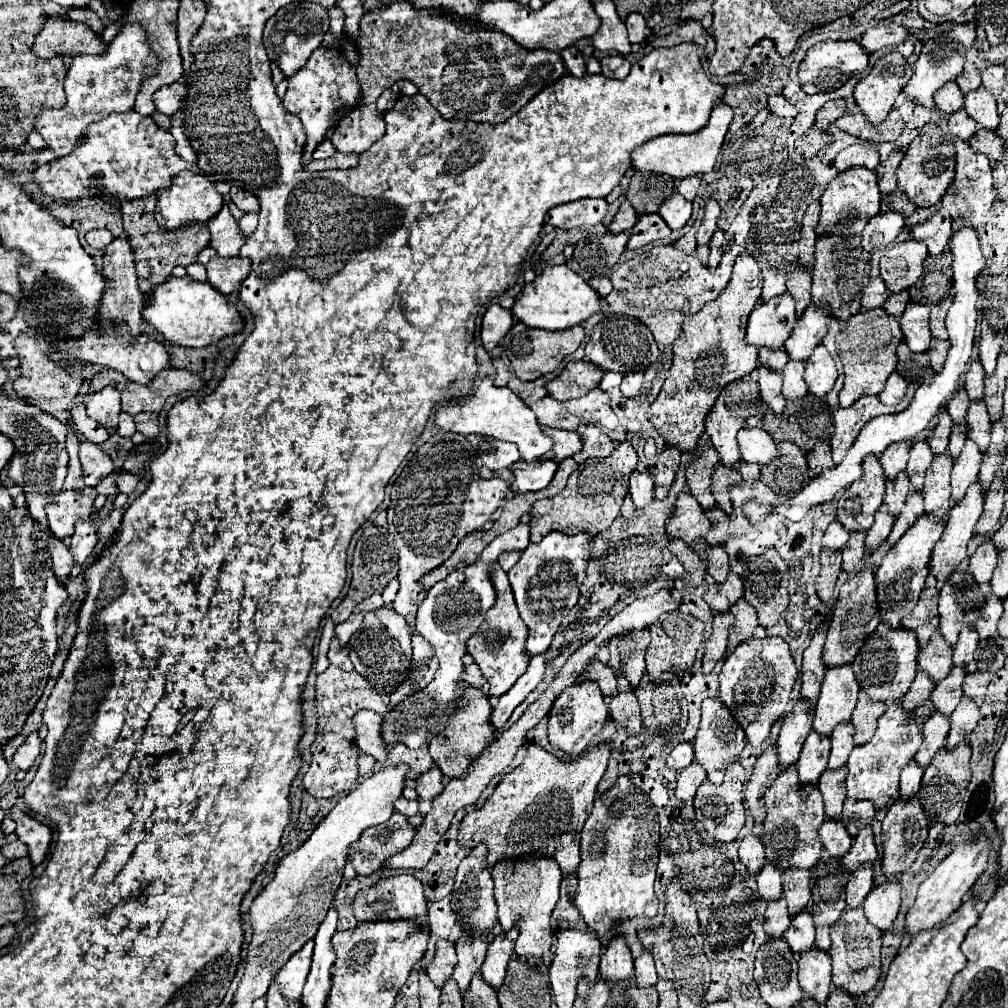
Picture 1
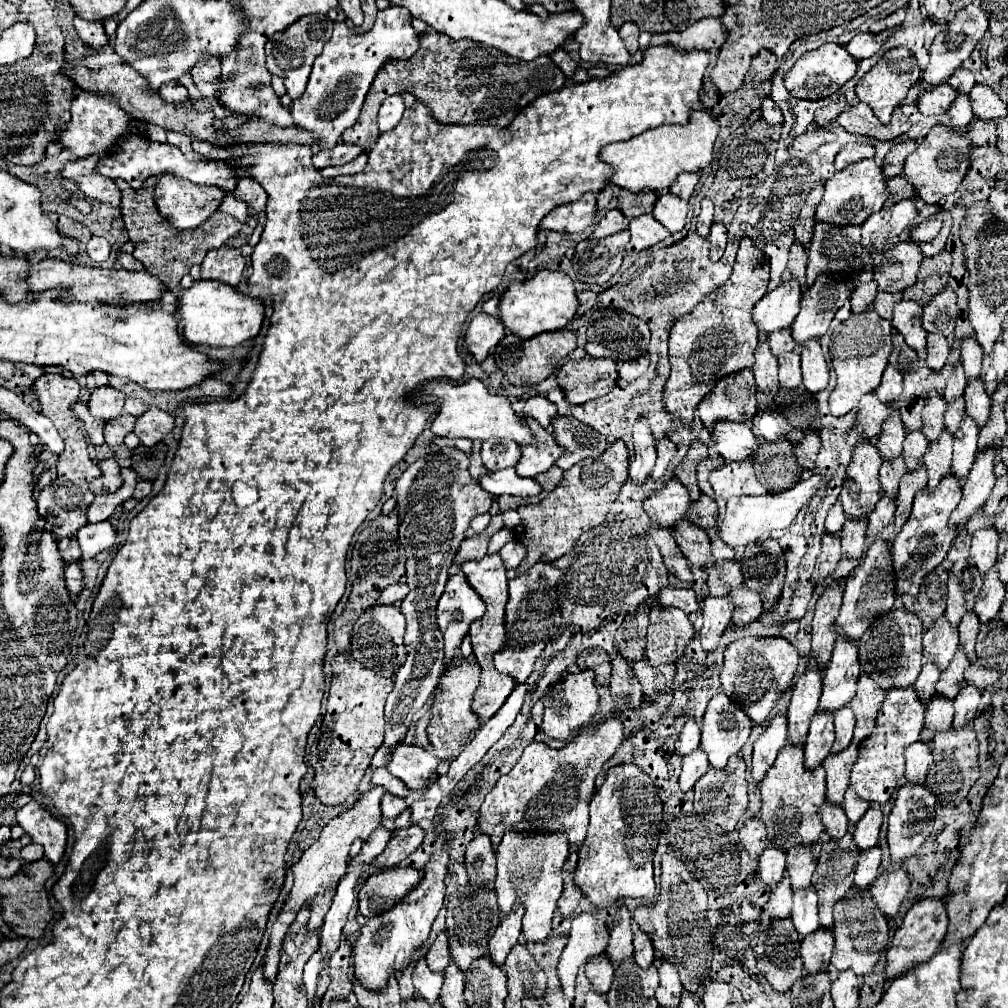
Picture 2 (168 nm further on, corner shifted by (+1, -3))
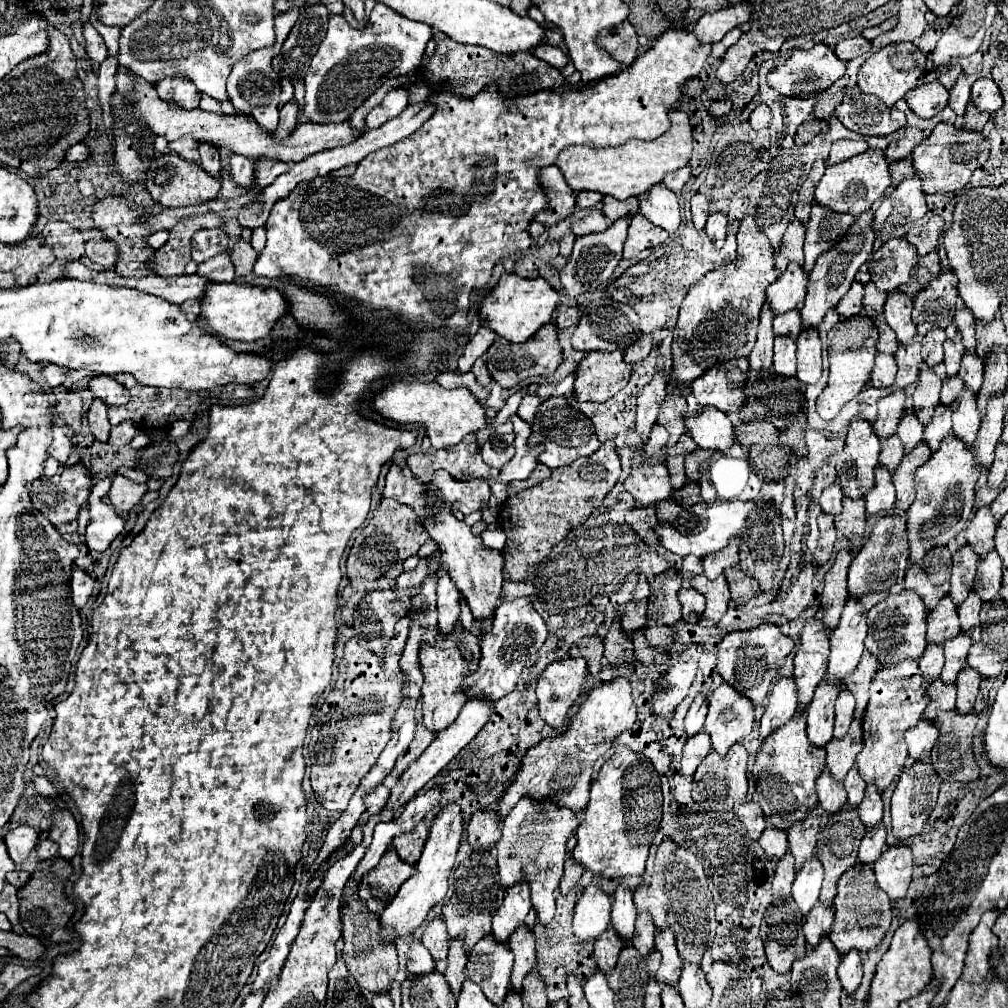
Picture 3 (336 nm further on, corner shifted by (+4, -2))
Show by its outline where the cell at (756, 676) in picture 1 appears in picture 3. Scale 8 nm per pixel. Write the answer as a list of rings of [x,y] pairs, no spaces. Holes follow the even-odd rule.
[[[763,623],[755,629],[747,631],[731,631],[723,637],[717,653],[717,671],[725,683],[729,683],[735,691],[745,695],[751,703],[761,705],[767,697],[771,685],[779,679],[779,669],[785,663],[785,657],[793,651],[795,643],[791,637],[779,633],[777,625]]]

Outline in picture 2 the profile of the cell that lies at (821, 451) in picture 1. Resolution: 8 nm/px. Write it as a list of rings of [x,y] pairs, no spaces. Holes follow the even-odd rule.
[[[808,432],[800,440],[800,444],[794,446],[794,454],[796,454],[798,462],[802,464],[802,468],[808,468],[808,470],[814,468],[814,460],[816,460],[818,450],[820,450],[820,438],[814,432]]]

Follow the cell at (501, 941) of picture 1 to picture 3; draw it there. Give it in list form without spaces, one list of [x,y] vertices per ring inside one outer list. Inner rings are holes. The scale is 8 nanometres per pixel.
[[[515,883],[511,889],[507,889],[505,901],[493,917],[493,937],[499,943],[507,943],[509,935],[523,923],[529,909],[531,909],[529,885]]]

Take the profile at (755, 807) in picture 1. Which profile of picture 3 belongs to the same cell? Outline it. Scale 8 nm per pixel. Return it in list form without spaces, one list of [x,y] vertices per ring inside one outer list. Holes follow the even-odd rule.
[[[779,679],[769,695],[769,705],[761,717],[759,739],[769,737],[777,727],[783,727],[797,713],[797,687],[793,679]]]

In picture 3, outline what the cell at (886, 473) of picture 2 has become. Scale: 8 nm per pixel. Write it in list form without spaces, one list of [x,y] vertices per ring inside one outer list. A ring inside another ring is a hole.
[[[895,435],[895,439],[887,439],[887,441],[881,445],[879,465],[893,473],[893,471],[899,467],[899,463],[901,463],[903,455],[905,455],[903,445],[901,445],[901,441],[899,441],[899,439],[897,439],[897,435]]]

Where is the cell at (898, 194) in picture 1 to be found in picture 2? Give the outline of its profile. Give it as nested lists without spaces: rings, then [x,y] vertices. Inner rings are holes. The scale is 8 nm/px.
[[[894,176],[892,180],[888,180],[888,188],[890,188],[890,200],[886,202],[886,206],[892,206],[894,202],[902,200],[902,198],[914,198],[914,188],[912,182],[908,182],[908,178],[904,176]]]

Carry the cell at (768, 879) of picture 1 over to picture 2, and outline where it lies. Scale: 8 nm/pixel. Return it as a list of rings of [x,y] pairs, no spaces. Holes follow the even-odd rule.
[[[768,846],[762,854],[760,854],[760,876],[762,876],[762,882],[772,886],[772,884],[778,884],[780,878],[784,876],[784,870],[786,870],[786,854],[784,850],[776,848],[776,846]]]

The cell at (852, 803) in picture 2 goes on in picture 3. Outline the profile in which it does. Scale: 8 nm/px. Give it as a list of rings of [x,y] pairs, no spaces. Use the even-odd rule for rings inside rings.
[[[853,767],[853,769],[847,773],[843,785],[845,785],[845,791],[847,791],[847,803],[849,803],[851,807],[859,807],[859,803],[861,803],[861,799],[863,799],[863,795],[865,795],[867,783],[859,777],[857,767]]]

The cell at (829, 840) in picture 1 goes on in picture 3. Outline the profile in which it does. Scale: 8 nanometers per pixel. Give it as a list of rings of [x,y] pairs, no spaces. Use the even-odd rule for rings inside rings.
[[[823,771],[821,779],[817,779],[817,797],[819,797],[819,805],[827,813],[837,813],[847,803],[847,793],[843,789],[843,783],[833,781],[827,771]]]

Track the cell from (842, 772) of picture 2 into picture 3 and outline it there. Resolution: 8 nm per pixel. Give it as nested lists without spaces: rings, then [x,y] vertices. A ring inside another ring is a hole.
[[[853,721],[847,735],[843,739],[831,739],[825,745],[827,751],[827,771],[835,781],[843,781],[849,769],[855,763],[855,757],[863,749],[863,739],[861,739],[861,723]]]

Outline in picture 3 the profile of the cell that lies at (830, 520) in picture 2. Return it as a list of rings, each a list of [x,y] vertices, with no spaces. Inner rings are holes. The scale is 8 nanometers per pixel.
[[[833,483],[831,487],[827,487],[819,499],[819,505],[823,509],[823,513],[827,515],[839,515],[841,507],[843,507],[843,493],[841,487],[837,483]]]

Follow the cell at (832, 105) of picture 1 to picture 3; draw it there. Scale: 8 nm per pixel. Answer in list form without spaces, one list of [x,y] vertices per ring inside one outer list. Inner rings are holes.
[[[845,89],[833,95],[827,94],[825,91],[817,95],[818,102],[813,109],[815,117],[828,120],[835,111],[835,108],[843,101]]]

